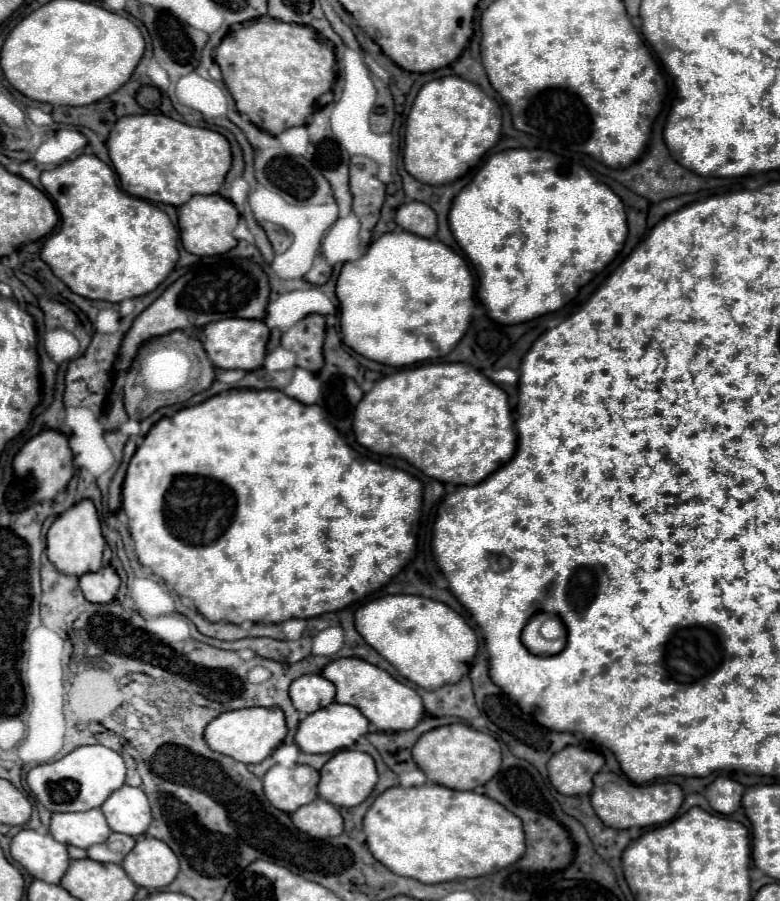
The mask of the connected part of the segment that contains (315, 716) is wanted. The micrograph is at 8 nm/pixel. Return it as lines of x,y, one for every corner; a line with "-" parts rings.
331,703
311,715
307,715
299,727
297,727
297,735
295,735
295,743
299,745
299,749
303,753
335,753
339,749
349,749
355,745
355,741
361,735
367,735
369,731
369,721
367,717
351,707
351,705
341,705
341,703

